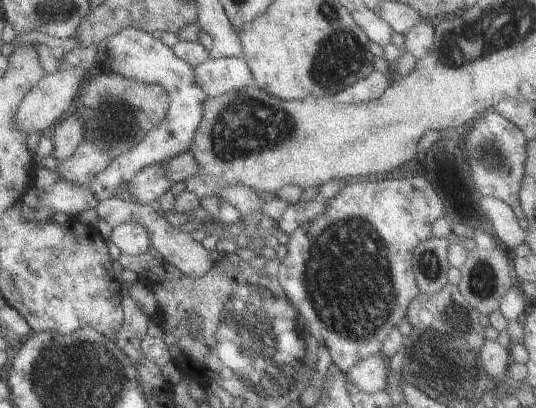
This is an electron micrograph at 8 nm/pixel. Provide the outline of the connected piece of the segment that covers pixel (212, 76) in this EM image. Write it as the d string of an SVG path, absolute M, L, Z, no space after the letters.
M243 57L208 58L194 67L194 80L208 97L240 92L242 88L254 86L255 82Z

